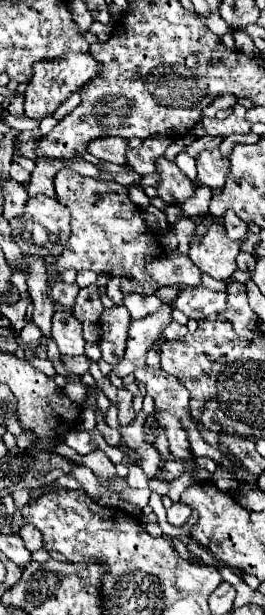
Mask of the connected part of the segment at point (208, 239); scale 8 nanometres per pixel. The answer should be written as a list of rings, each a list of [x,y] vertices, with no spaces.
[[[211,223],[203,235],[193,235],[189,243],[191,261],[215,279],[227,281],[237,269],[235,257],[241,249],[241,243],[231,241],[221,223]]]

